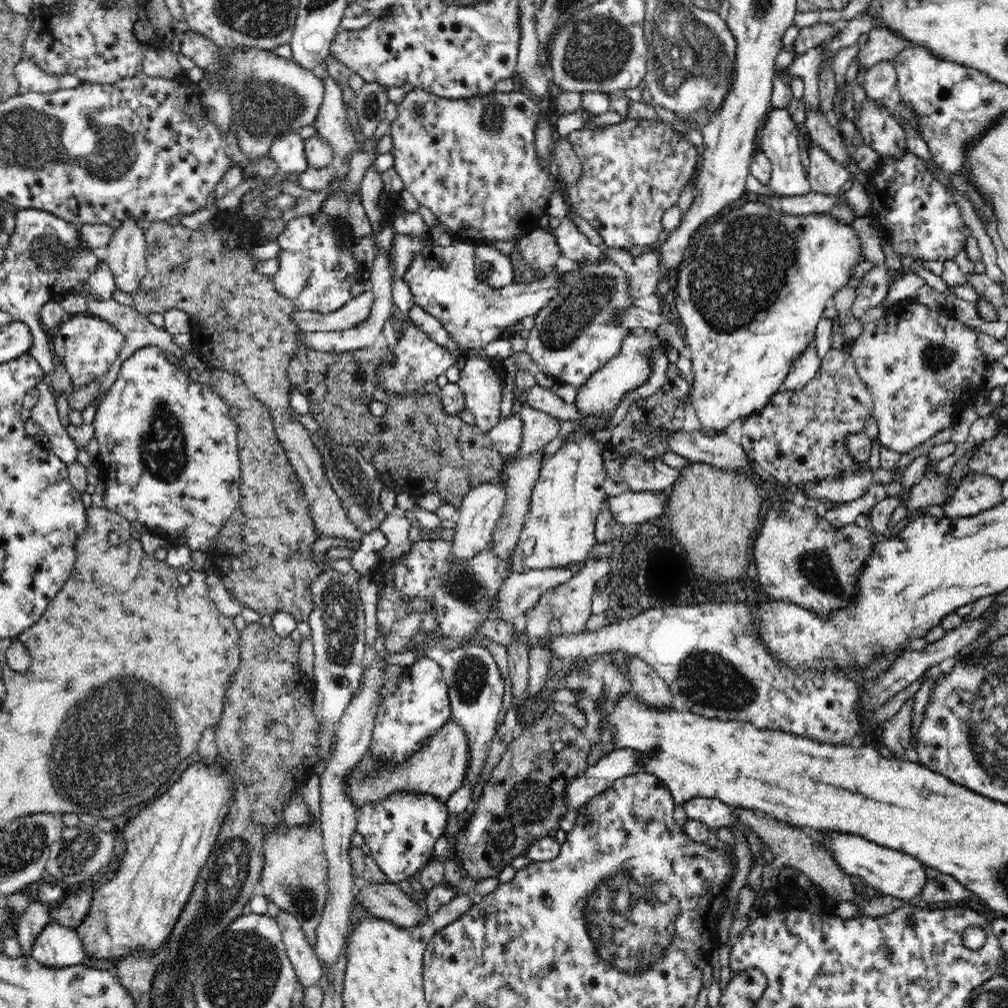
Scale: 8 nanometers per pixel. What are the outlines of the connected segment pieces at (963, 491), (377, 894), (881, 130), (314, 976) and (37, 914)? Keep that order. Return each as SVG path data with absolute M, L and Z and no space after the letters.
M984 474L966 475L958 483L952 499L942 508L946 517L964 518L976 516L998 506L1003 500L1002 483Z
M370 883L355 896L355 902L364 905L368 913L402 928L418 927L426 923L428 912L416 900L412 901L394 883Z
M866 97L854 124L864 144L880 156L902 156L908 151L902 126L882 101Z
M282 909L275 919L280 927L288 958L294 965L297 980L304 985L304 988L316 985L322 976L322 963L314 953L314 949L309 946L298 919Z
M34 902L28 906L26 914L22 916L20 928L18 928L17 939L22 949L23 956L30 956L34 942L38 938L38 934L44 930L44 926L49 924L50 907L42 902Z

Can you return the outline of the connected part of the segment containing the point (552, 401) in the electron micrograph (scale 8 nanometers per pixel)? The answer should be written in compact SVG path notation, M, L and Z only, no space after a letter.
M537 384L524 392L522 404L538 409L558 420L583 421L583 415L579 414L580 411L578 411L576 404L564 402L560 396L552 392L552 389Z

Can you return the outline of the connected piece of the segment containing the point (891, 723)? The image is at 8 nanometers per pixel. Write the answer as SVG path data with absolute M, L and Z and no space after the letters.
M910 697L891 719L882 724L884 745L890 748L895 758L902 758L904 750L911 745L912 706L914 699Z

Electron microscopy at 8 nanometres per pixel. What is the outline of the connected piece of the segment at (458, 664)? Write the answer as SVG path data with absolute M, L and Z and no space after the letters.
M436 644L435 646L432 646L430 650L427 650L425 656L435 660L443 670L448 683L448 695L450 695L451 700L450 718L456 720L456 723L464 727L464 731L466 731L469 736L469 749L472 750L471 762L469 763L467 776L465 777L463 786L458 788L456 792L452 792L448 800L446 800L451 815L457 816L464 812L471 804L470 795L472 794L474 786L479 782L479 778L487 762L492 740L495 736L496 728L498 727L496 718L498 718L498 713L500 712L500 708L502 708L504 680L502 679L500 668L496 665L492 654L488 651L488 649L486 649L486 647L481 647L480 645L465 645L461 648L448 650Z

